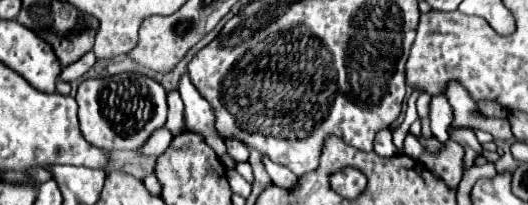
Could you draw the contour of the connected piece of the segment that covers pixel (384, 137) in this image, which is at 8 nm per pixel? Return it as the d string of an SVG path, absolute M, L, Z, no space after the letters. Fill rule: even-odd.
M383 128L383 130L377 132L373 146L375 146L375 152L377 152L379 156L391 158L391 156L397 154L397 148L395 148L393 142L391 142L391 130L389 130L389 128Z

